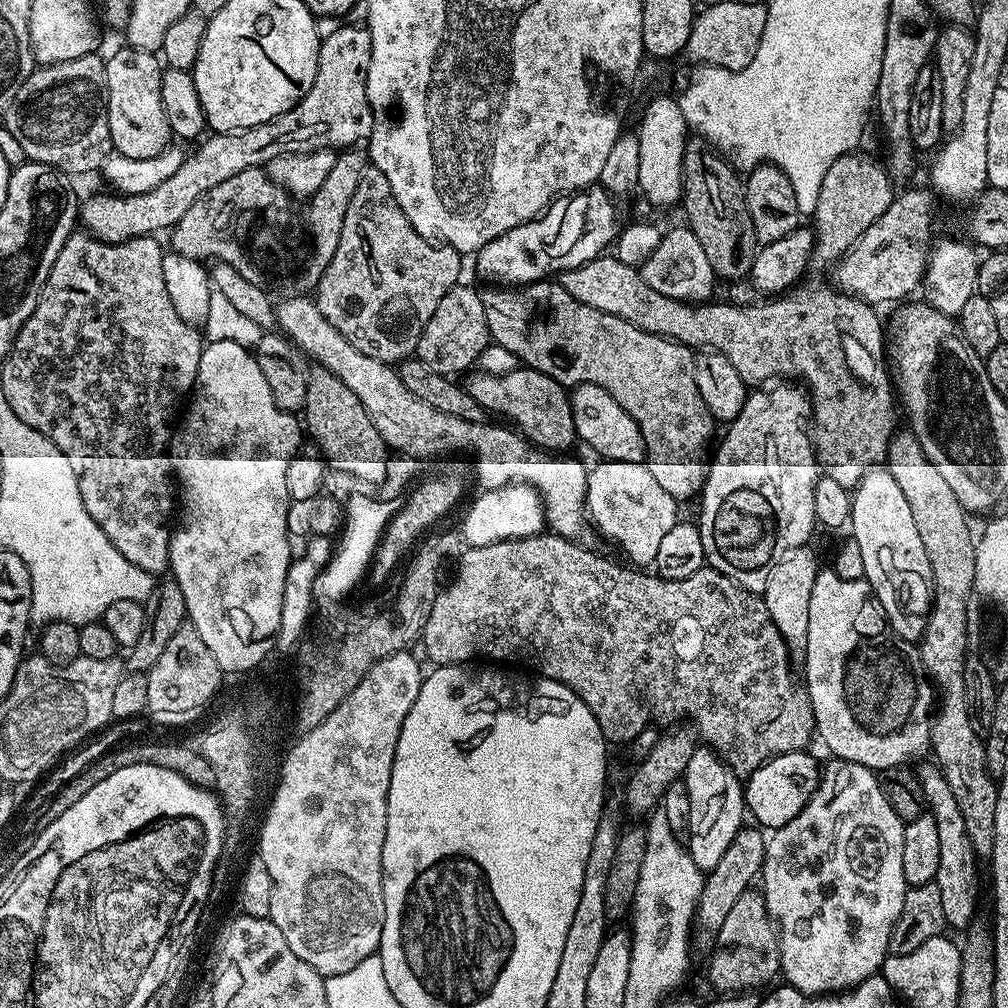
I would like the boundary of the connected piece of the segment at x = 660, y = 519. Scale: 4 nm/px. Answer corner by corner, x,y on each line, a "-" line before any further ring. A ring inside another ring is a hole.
601,459
596,463
600,464
591,465
588,474
588,493
584,496
587,519
596,523
596,528
602,535
617,540
621,550
636,563
633,565
655,565
658,545
662,543
665,534
678,522
678,516
676,516
678,501
670,494
666,494
666,490
662,490
662,485
656,481
652,469
648,467
647,463
606,459

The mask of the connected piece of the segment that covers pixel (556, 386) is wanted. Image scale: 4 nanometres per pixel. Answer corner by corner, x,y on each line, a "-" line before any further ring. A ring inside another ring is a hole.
518,366
513,372
501,376
479,375
467,382
467,391
480,403
485,413
497,412
498,415
505,416
509,420
507,423
529,445
552,454
564,454
572,443
577,443
569,389
554,377
527,366

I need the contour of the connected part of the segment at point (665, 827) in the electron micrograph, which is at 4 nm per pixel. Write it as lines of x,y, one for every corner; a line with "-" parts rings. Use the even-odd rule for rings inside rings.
662,806
653,809
650,819
652,824
647,825
648,834
646,838
646,858
642,862
642,874
638,874
638,886
636,887
636,899
634,907
631,909
630,917
632,916
632,924
630,923
630,931
632,933
632,961
630,962
630,982
629,989
640,992
648,992
651,988
664,988
667,984
676,984
683,978
688,970
688,935
694,932
694,921
696,919
696,907
700,901
700,896
704,893
704,882
706,879
705,873
700,871
698,865
694,862
694,858
690,858
687,847
682,843
681,837
673,832
668,823
668,816

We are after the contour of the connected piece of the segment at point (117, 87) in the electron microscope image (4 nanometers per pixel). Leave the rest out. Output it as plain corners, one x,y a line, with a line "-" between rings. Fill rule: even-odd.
121,46
112,57
107,57
104,65
104,91
108,97
110,138
113,149
126,158
161,156
173,139
166,122
166,110
162,110
161,71
161,61
154,52

